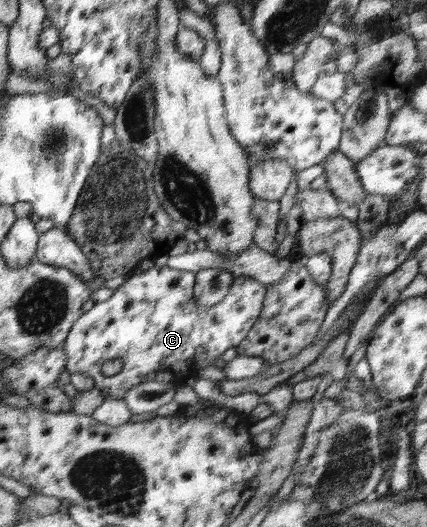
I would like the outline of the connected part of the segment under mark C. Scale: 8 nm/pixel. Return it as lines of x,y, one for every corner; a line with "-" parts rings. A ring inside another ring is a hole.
152,266
141,275
130,275
114,290
114,294
104,302
96,302
92,309
83,313
69,331
65,339
66,373
80,373
94,380
94,386
104,392
104,398
123,399
128,391
138,383
156,381
181,384
188,378
198,376
202,370
214,365
220,355
238,346
257,323
264,308
268,287
254,278
235,276
231,283
232,305
216,304
201,308
194,301
196,286
195,271
180,271
168,266
-
120,359
124,366
120,373
106,377
101,368
106,361

